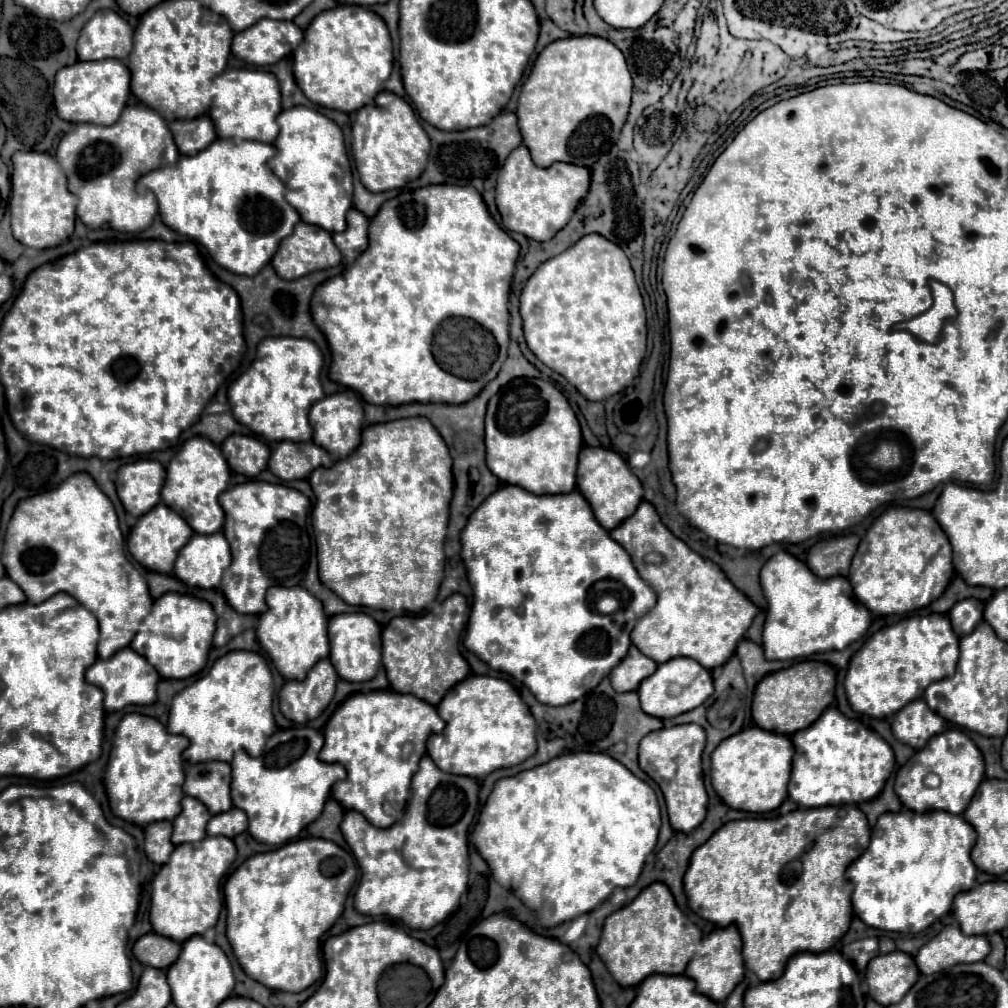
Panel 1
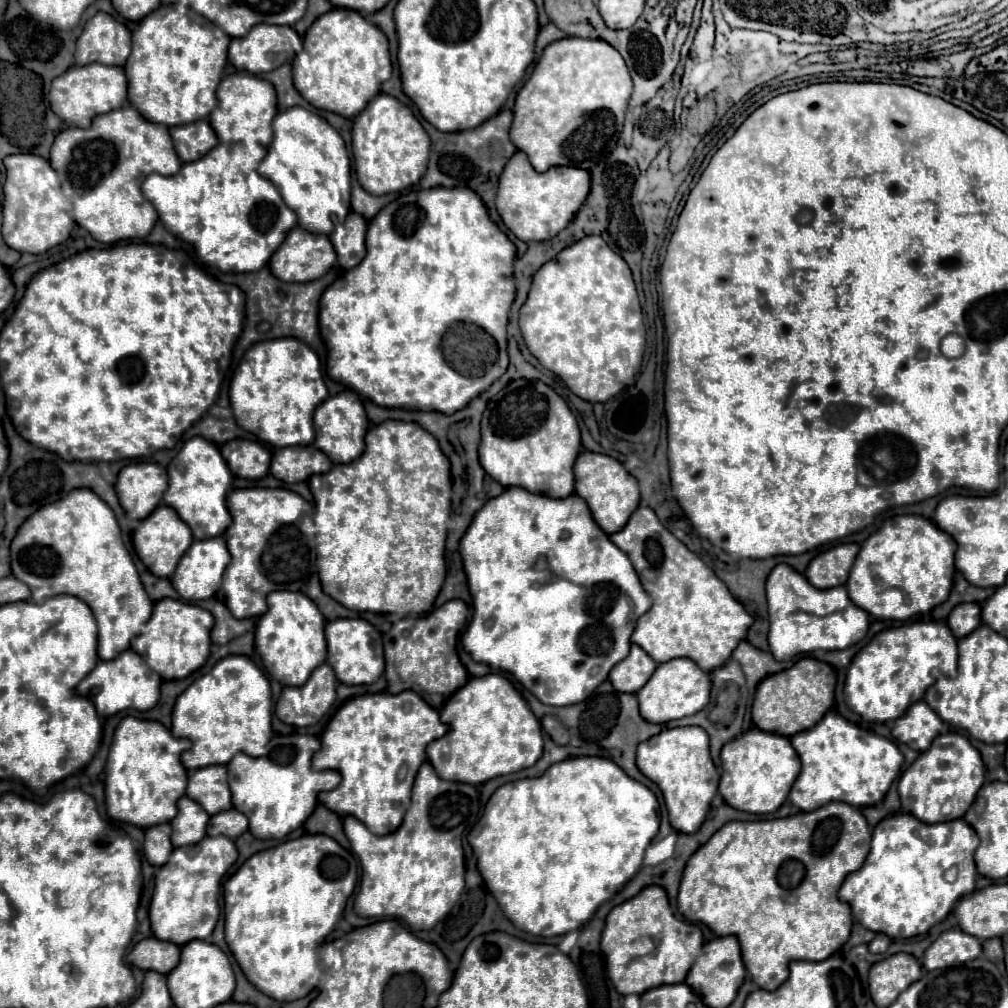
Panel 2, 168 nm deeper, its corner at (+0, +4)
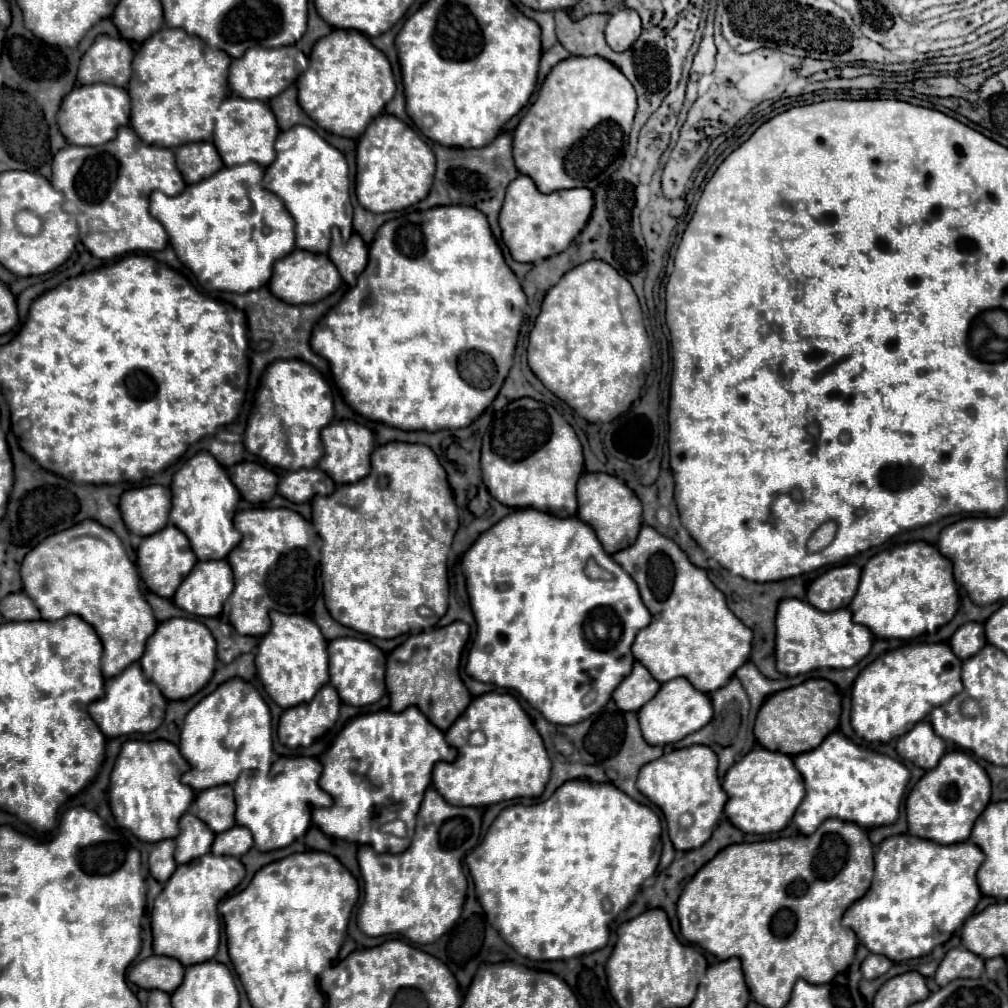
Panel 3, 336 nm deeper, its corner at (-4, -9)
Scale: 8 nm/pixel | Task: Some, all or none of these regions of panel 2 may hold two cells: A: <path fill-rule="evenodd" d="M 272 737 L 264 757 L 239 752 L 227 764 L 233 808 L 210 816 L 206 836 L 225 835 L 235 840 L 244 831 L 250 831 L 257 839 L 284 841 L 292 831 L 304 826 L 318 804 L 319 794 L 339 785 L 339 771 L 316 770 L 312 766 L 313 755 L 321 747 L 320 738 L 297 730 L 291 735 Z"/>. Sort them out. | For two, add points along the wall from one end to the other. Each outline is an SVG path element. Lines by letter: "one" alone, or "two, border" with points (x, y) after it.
A: two, border (233, 808), (239, 810), (246, 817), (248, 830)

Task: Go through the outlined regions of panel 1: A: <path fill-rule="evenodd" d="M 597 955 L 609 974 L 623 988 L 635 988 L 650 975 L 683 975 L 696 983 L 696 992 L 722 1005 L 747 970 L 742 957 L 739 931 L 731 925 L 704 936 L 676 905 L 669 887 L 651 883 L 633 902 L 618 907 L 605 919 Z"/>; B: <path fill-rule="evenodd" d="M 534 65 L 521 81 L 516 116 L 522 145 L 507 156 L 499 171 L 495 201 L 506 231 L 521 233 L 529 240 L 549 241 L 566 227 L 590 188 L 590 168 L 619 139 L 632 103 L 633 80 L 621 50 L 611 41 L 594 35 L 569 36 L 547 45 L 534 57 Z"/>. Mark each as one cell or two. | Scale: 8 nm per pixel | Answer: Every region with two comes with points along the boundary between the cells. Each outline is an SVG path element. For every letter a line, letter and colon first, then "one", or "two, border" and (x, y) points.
A: two, border (704, 936), (698, 942), (694, 953), (688, 960), (684, 968), (685, 973)
B: two, border (522, 143), (530, 154), (530, 158), (538, 166), (545, 167), (559, 161), (589, 168)

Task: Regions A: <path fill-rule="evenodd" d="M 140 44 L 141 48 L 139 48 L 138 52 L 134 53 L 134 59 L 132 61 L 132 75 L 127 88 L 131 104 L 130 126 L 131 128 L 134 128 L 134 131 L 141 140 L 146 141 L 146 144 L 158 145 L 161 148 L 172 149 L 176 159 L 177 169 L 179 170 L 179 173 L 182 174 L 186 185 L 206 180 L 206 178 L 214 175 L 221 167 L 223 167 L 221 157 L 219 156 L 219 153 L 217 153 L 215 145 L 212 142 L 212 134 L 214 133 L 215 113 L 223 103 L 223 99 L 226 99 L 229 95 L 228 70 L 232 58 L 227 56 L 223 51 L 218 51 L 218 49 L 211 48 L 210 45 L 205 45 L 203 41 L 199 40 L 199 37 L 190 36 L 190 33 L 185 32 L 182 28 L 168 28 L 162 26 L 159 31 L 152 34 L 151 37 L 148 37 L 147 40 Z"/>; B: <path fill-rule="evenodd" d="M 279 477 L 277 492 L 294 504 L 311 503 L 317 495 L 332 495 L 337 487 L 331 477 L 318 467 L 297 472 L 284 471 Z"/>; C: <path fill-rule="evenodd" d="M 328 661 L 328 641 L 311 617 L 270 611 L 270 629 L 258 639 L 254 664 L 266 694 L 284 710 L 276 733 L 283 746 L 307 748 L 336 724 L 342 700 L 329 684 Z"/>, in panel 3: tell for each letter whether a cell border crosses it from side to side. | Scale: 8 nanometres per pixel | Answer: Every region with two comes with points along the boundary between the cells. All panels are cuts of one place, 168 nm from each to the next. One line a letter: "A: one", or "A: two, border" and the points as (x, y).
A: two, border (211, 141), (192, 141), (172, 149)
B: one
C: two, border (328, 683), (324, 684), (305, 703), (295, 704), (284, 710)

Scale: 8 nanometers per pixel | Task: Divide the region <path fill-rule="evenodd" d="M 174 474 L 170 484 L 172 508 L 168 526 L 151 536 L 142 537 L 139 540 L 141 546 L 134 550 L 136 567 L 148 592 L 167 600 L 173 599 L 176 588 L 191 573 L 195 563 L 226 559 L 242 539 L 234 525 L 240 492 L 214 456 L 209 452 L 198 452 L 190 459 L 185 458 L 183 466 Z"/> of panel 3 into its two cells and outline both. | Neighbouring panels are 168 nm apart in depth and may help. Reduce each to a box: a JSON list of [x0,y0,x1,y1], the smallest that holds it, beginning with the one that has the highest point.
[[168,452,242,561],[134,523,198,600]]

